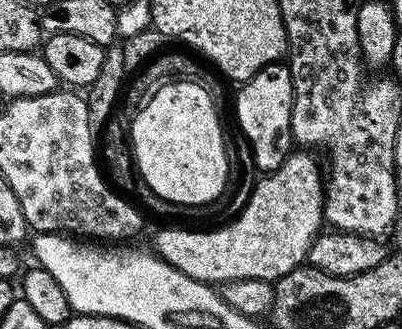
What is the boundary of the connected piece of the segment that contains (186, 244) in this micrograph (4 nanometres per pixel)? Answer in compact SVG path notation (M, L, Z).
M309 150L290 151L286 155L285 160L273 172L262 175L261 181L253 188L253 193L249 196L249 201L245 204L245 209L234 218L230 224L225 224L222 228L209 228L206 232L196 232L193 228L161 228L157 232L157 245L155 251L161 259L167 261L171 266L175 266L175 270L183 270L183 274L187 274L196 280L203 280L210 286L220 285L226 280L246 280L247 278L259 278L260 280L268 280L276 282L295 268L300 268L306 263L309 255L309 247L311 242L317 237L317 233L323 228L323 212L321 216L321 207L325 204L325 192L321 189L321 168L317 165L317 160L312 156Z

